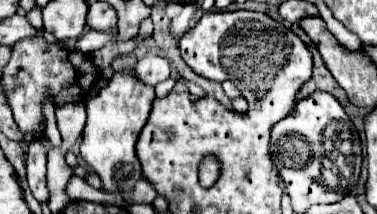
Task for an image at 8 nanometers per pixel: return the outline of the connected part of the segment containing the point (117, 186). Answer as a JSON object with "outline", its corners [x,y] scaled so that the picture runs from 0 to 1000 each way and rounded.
{"outline":[[[332,332],[300,341],[300,369],[284,388],[284,407],[263,416],[263,435],[231,472],[231,575],[215,650],[215,743],[241,780],[241,799],[263,818],[279,902],[337,921],[353,902],[358,855],[379,827],[374,762],[358,724],[358,668],[395,547],[406,463],[406,407],[374,397],[347,332]]]}

